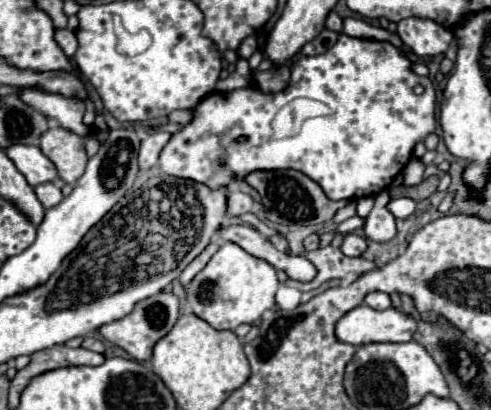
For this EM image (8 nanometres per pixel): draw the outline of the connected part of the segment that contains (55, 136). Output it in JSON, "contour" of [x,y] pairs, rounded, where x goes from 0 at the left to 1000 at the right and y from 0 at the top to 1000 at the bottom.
{"contour":[[[110,305],[86,329],[81,363],[114,402],[122,441],[151,451],[171,422],[179,393],[171,368],[171,334]]]}

